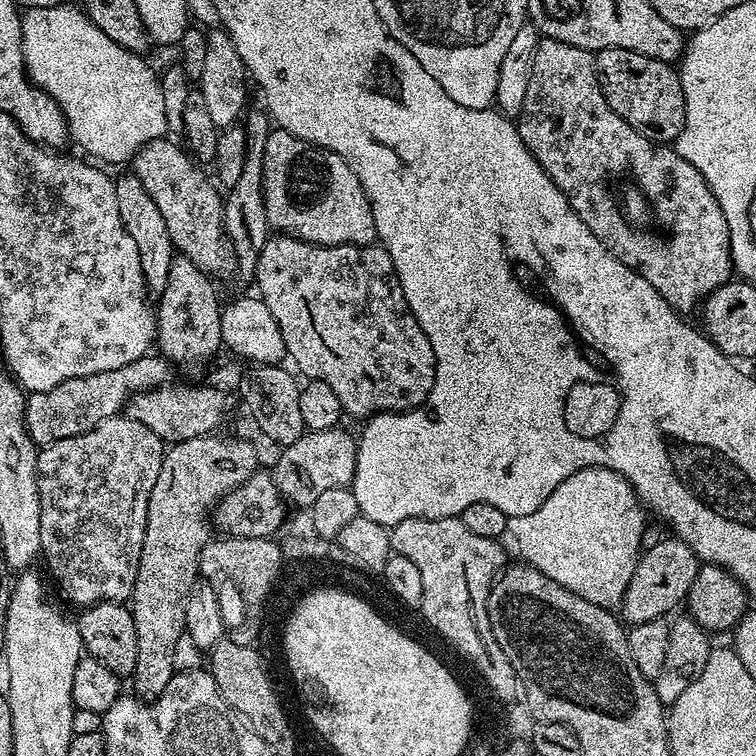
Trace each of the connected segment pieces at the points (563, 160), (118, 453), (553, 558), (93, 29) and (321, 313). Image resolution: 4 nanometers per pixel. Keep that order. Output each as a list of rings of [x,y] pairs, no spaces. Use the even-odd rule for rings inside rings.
[[[541,39],[534,54],[534,70],[530,70],[530,86],[526,86],[526,102],[518,127],[525,146],[536,155],[536,161],[544,167],[558,190],[562,190],[578,218],[590,226],[614,258],[646,278],[646,282],[650,282],[650,286],[654,286],[654,290],[658,290],[664,301],[677,312],[688,314],[691,308],[699,309],[716,288],[729,283],[733,275],[730,234],[722,206],[718,206],[706,178],[702,178],[699,170],[686,162],[686,158],[677,154],[675,147],[657,146],[610,110],[596,77],[593,53],[566,42]],[[615,176],[629,176],[637,184],[633,185],[650,205],[650,212],[656,215],[657,222],[664,227],[657,230],[656,236],[639,236],[627,224],[629,221],[621,205],[620,208],[616,205],[607,188],[608,180]]]
[[[123,414],[103,420],[101,424],[94,426],[94,430],[90,430],[86,434],[78,434],[74,438],[62,438],[62,442],[54,442],[39,449],[36,458],[36,477],[38,478],[38,498],[42,510],[42,542],[40,543],[42,560],[48,563],[53,578],[60,580],[61,590],[74,603],[80,604],[79,606],[91,606],[105,602],[124,602],[131,597],[138,574],[138,566],[142,558],[142,542],[146,534],[150,494],[154,490],[154,482],[158,482],[158,470],[162,470],[165,451],[165,442],[158,438],[158,434],[154,434],[154,430],[142,426],[142,422],[134,422]]]
[[[583,468],[581,472],[575,472],[563,480],[550,498],[546,498],[546,502],[534,510],[534,514],[509,516],[507,535],[512,536],[520,551],[519,559],[529,568],[546,574],[546,578],[578,594],[578,598],[586,598],[586,602],[612,610],[624,603],[626,588],[630,586],[636,564],[640,561],[645,543],[644,516],[646,509],[628,485],[628,479],[611,472],[609,468]]]
[[[57,2],[45,8],[29,8],[23,13],[20,25],[24,69],[36,87],[44,89],[47,96],[54,98],[68,122],[68,135],[74,144],[76,140],[81,153],[89,152],[84,154],[97,156],[92,157],[97,161],[105,160],[100,161],[105,165],[120,164],[123,160],[129,161],[145,144],[168,132],[161,77],[144,61],[143,55],[118,46],[114,38],[108,38],[102,30],[98,30],[98,26],[94,26],[87,12],[76,8]],[[32,40],[44,40],[44,48],[32,48]]]
[[[276,234],[264,243],[258,254],[254,279],[256,279],[257,290],[255,289],[255,291],[258,293],[259,299],[264,301],[270,314],[274,314],[274,322],[278,322],[278,330],[282,330],[284,350],[287,359],[289,361],[292,359],[296,363],[295,371],[308,380],[326,382],[326,386],[330,386],[330,390],[334,390],[334,394],[338,394],[340,407],[347,415],[349,412],[352,416],[371,418],[382,412],[409,412],[411,408],[418,408],[424,403],[424,399],[428,397],[436,381],[434,350],[430,346],[426,334],[418,326],[418,322],[406,302],[406,294],[402,294],[402,286],[398,282],[394,262],[383,246],[339,244],[323,248],[321,244],[311,244],[305,240],[297,240],[294,236]]]

